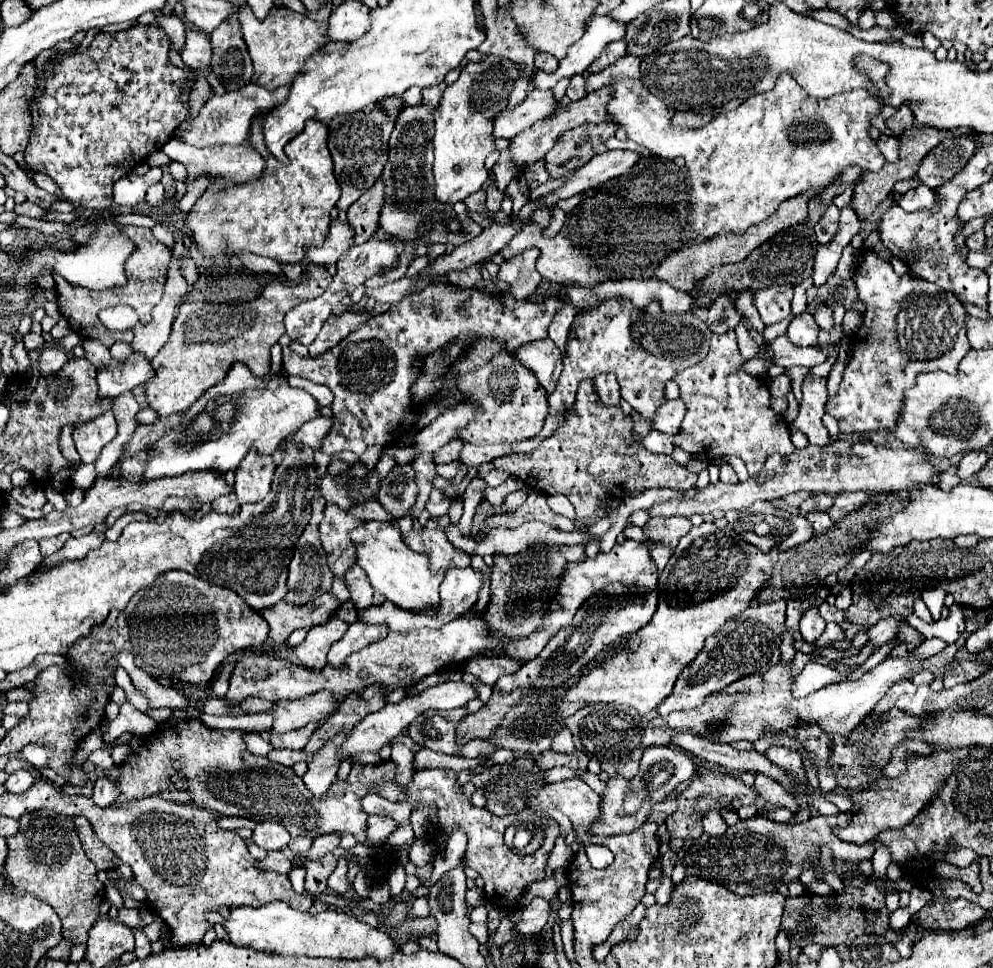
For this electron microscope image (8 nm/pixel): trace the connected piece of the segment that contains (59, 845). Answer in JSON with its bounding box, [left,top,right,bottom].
[2,810,106,944]

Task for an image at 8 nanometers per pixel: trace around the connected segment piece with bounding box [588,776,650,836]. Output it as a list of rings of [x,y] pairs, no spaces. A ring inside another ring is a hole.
[[[610,776],[606,782],[606,790],[600,802],[600,816],[590,824],[588,832],[594,836],[614,836],[614,834],[628,834],[636,830],[650,814],[650,804],[644,804],[638,816],[626,816],[622,812],[622,800],[626,794],[628,780],[622,776]]]

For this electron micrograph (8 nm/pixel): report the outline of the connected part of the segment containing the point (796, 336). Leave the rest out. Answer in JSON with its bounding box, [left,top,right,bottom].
[786,312,818,346]

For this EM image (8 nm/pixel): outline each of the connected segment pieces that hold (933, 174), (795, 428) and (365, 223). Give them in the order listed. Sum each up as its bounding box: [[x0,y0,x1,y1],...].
[[916,136,976,188],[788,376,830,446],[348,176,384,244]]

